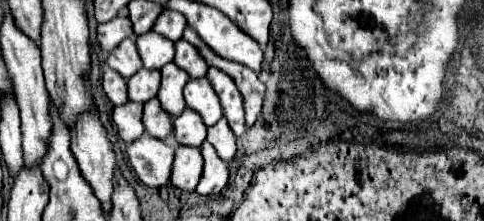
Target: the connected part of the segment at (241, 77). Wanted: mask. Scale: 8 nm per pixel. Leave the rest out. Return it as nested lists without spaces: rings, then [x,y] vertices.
[[[185,29],[183,39],[199,49],[199,53],[207,61],[207,65],[215,65],[221,71],[225,71],[229,77],[233,77],[235,85],[239,87],[239,91],[243,95],[247,125],[253,125],[255,119],[261,115],[263,97],[265,97],[265,85],[257,79],[257,73],[247,69],[245,65],[235,65],[233,61],[223,61],[223,57],[215,57],[215,53],[211,53],[211,49],[207,49],[207,45],[203,45],[203,41],[199,41],[199,37],[195,37],[195,33],[191,33],[191,29]]]

